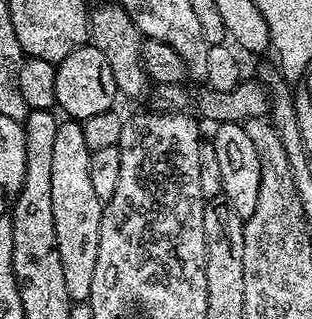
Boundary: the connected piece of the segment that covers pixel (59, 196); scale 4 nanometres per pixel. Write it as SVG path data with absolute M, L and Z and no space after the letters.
M70 118L60 122L57 126L57 135L53 137L53 230L57 230L55 248L61 254L61 271L72 302L90 301L93 290L93 270L97 270L97 246L101 242L101 218L104 205L97 198L89 178L90 157L91 151L89 146L85 146L85 130L82 123Z

